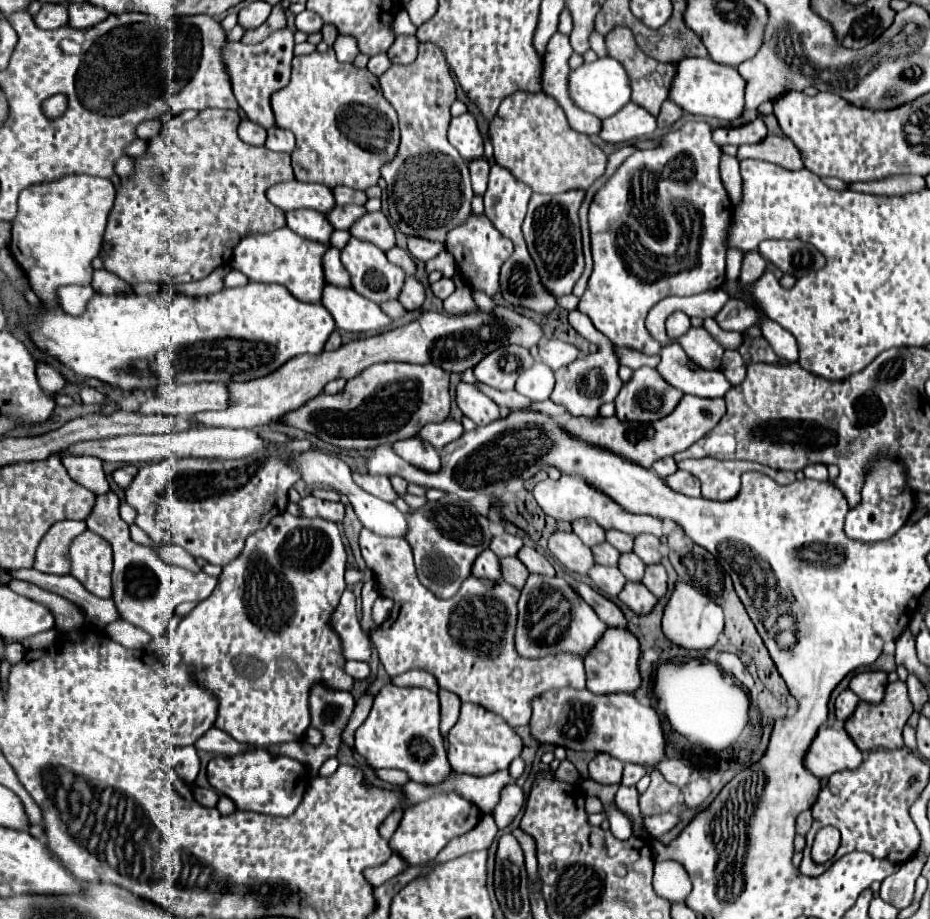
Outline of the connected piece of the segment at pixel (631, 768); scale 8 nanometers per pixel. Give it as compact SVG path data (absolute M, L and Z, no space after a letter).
M624 764L624 776L622 776L622 784L624 786L630 786L630 784L636 784L642 776L646 774L644 766L640 764Z

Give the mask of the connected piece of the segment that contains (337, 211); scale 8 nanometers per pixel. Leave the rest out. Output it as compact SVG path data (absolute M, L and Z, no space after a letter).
M336 206L332 212L326 214L326 218L336 230L350 230L350 226L358 218L362 218L362 214L366 214L364 206Z

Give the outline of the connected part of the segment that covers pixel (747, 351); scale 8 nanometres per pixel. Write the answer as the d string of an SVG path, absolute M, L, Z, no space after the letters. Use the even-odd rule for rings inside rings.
M744 336L744 344L740 346L738 352L742 354L746 364L750 364L750 362L784 362L784 360L778 360L778 356L772 352L770 344L764 338L750 340Z

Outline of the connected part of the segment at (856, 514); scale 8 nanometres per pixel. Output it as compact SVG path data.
M880 460L878 466L874 466L866 478L866 484L862 488L862 504L852 508L846 516L846 536L860 542L878 542L894 536L904 526L908 514L914 508L912 498L914 492L904 480L902 466L892 460Z

